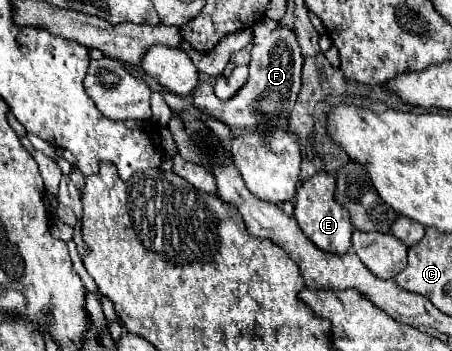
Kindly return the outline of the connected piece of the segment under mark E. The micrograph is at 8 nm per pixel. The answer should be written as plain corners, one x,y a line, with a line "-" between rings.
319,172
307,182
303,182
297,188
295,194
295,220
303,234
321,250
333,252
333,254
347,254
351,248
351,234
353,234
353,224
349,220
349,214
343,206
339,206
333,198
335,194
335,176

